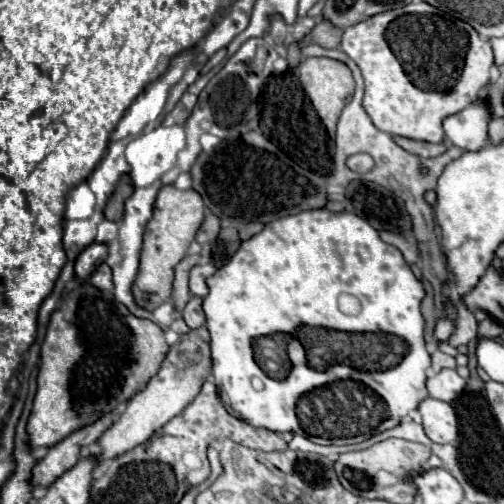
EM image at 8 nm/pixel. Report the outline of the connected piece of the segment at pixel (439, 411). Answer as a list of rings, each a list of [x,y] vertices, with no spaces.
[[[424,399],[418,407],[424,431],[434,443],[454,443],[458,437],[458,419],[454,409],[438,399]]]

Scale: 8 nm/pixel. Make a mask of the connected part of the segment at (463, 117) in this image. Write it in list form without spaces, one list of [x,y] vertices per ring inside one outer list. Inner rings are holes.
[[[474,103],[444,119],[446,137],[462,151],[480,151],[488,143],[486,125],[490,121],[490,109]]]

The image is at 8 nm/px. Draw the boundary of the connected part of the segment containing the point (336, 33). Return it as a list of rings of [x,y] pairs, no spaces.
[[[322,21],[322,23],[318,23],[314,29],[312,29],[312,33],[310,33],[310,41],[314,41],[314,43],[320,43],[322,47],[330,47],[330,49],[336,49],[336,47],[340,47],[340,41],[342,41],[342,27],[336,27],[336,25],[332,25],[330,21]]]

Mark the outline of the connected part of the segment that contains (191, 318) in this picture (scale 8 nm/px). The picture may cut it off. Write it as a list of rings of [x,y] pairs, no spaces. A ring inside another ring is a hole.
[[[190,297],[190,301],[186,303],[186,307],[182,311],[182,317],[184,317],[184,321],[190,329],[202,327],[204,321],[206,321],[204,311],[202,311],[202,299],[200,297]]]

